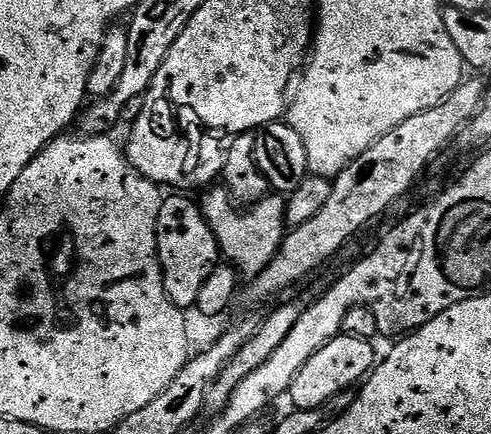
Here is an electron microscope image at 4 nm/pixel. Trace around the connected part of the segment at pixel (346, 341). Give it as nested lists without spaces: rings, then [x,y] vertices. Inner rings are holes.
[[[346,335],[325,343],[325,347],[321,347],[321,351],[317,351],[317,355],[313,355],[301,371],[297,371],[297,379],[293,379],[289,390],[290,404],[297,409],[312,409],[321,407],[321,403],[331,401],[337,395],[354,390],[377,364],[373,346],[371,341]]]

